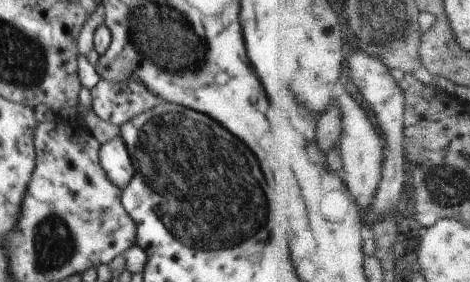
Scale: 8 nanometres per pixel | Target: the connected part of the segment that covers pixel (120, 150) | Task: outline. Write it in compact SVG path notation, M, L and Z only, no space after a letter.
M121 135L101 145L99 161L108 179L121 190L133 179L134 169Z

